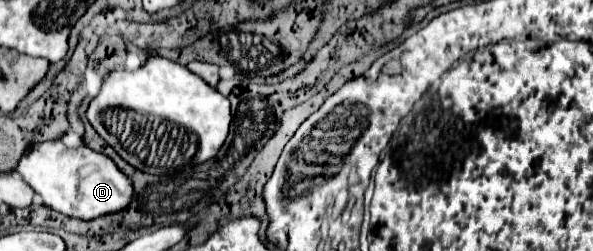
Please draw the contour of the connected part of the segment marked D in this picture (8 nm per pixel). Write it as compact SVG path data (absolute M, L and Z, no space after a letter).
M60 139L50 143L34 143L30 153L20 159L16 171L30 187L34 187L46 207L82 221L124 211L136 197L132 179L118 171L118 165L108 155L86 145L70 149Z

